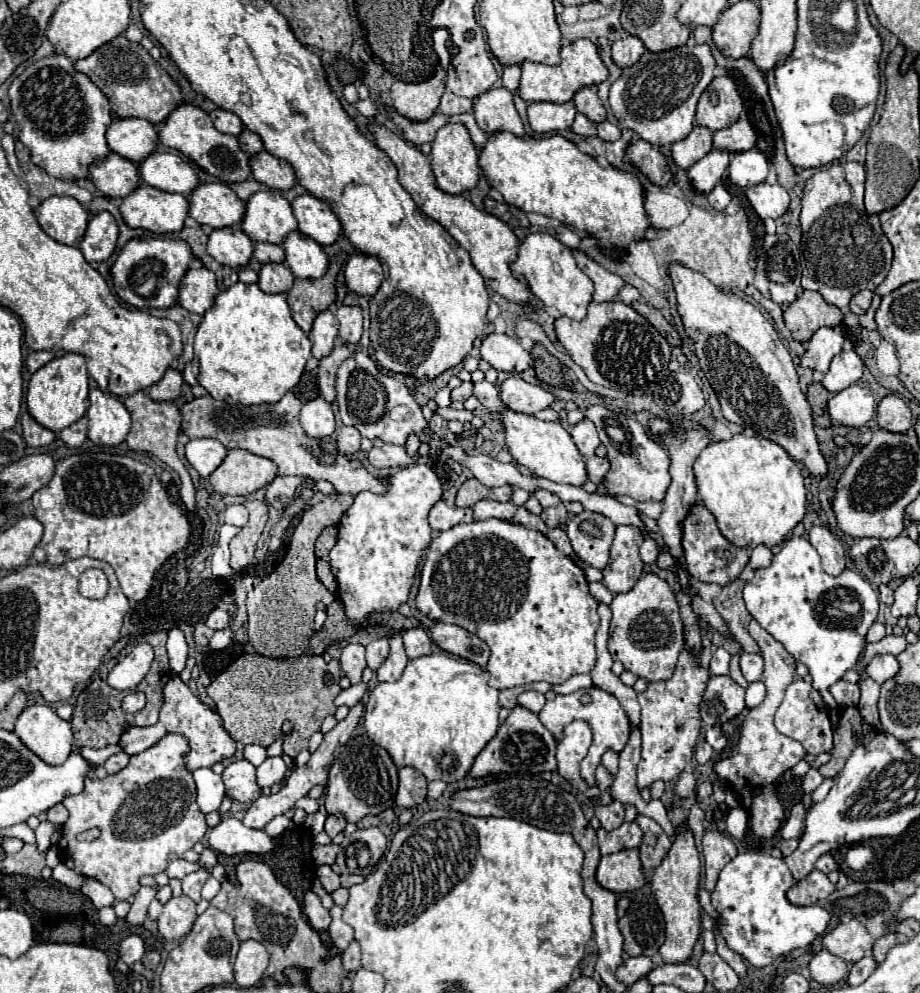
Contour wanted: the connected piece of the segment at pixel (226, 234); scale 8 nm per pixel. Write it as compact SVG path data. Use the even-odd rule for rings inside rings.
M240 226L214 230L206 248L214 260L232 268L246 266L254 254L254 242L244 234Z

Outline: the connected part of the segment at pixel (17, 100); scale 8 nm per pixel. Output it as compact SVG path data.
M54 54L50 58L42 58L30 64L18 76L18 80L10 84L10 110L20 126L20 142L30 150L30 160L46 174L58 180L66 180L66 182L76 182L80 178L88 180L92 162L110 154L106 142L106 130L112 122L110 102L104 96L104 92L86 74L76 72L68 56Z

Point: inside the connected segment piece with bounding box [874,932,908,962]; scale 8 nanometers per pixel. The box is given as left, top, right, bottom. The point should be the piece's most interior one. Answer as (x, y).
(882, 945)

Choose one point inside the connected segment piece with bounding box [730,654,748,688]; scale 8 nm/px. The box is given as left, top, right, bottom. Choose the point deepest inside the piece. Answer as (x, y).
(735, 672)

